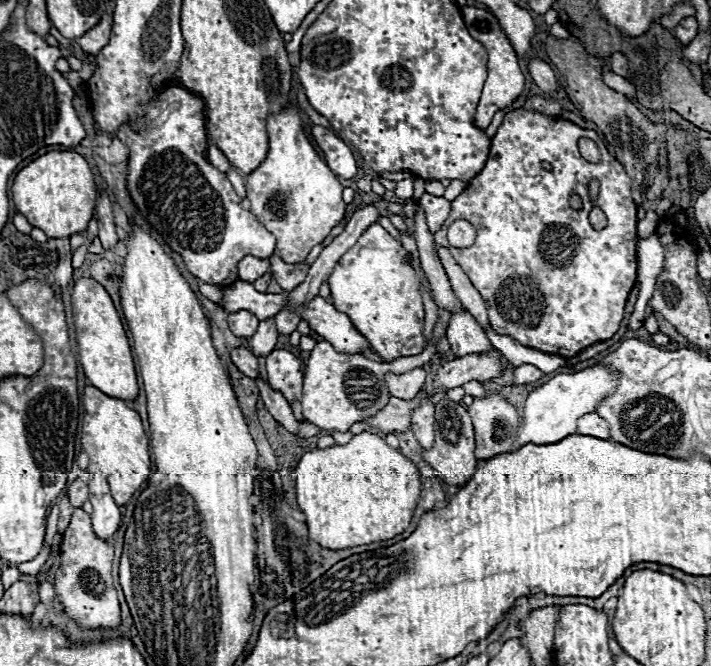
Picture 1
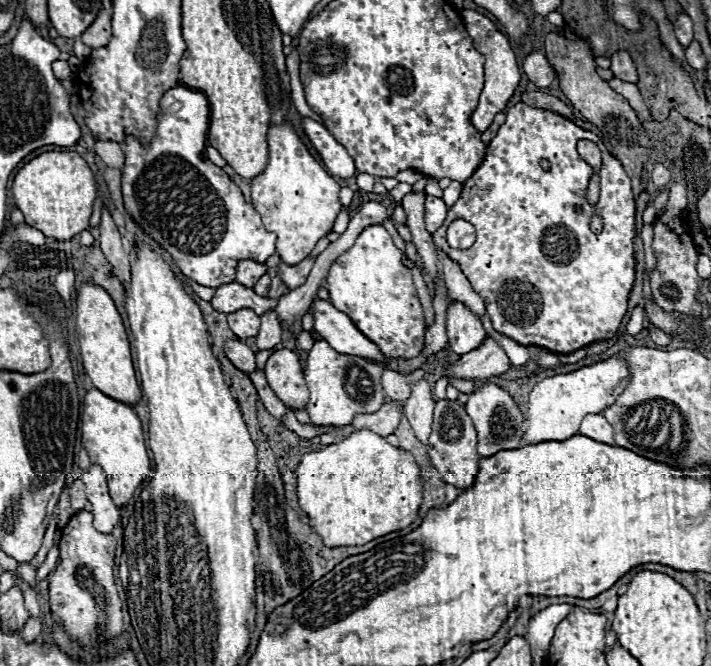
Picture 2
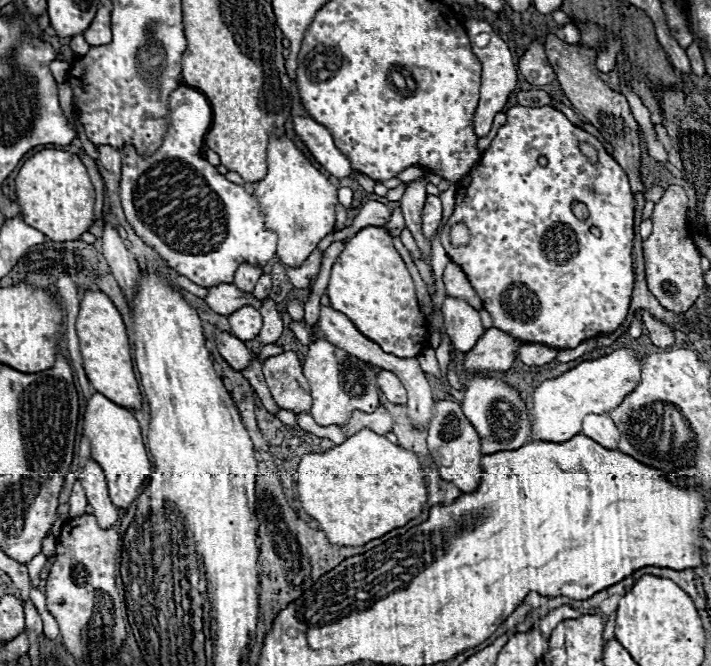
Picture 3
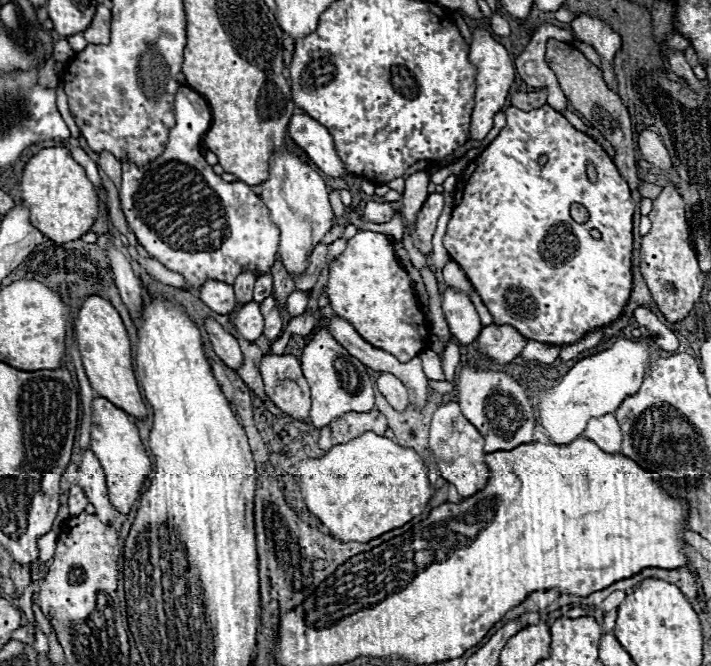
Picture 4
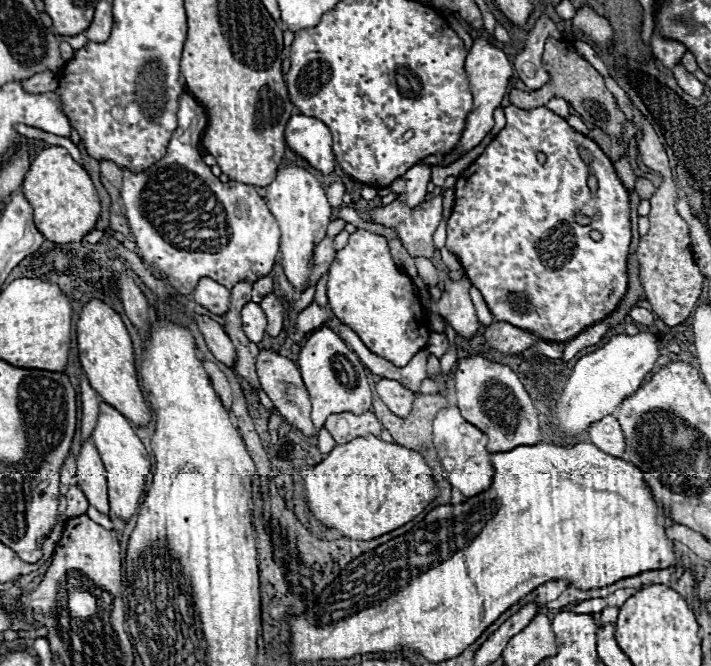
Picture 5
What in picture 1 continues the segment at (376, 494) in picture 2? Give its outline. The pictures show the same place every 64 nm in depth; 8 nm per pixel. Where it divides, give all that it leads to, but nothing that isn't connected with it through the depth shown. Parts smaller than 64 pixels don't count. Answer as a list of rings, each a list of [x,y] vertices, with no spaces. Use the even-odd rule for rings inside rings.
[[[370,432],[356,434],[344,446],[330,446],[322,450],[316,448],[306,452],[296,466],[294,482],[298,506],[306,514],[308,536],[328,550],[346,550],[402,534],[410,526],[410,518],[420,498],[420,476],[416,466],[398,450],[392,450],[382,438]]]

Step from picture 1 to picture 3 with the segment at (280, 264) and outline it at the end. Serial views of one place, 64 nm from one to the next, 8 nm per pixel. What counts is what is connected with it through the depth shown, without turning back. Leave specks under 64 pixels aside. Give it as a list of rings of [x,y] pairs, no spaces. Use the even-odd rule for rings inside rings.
[[[314,250],[302,266],[298,268],[286,268],[286,276],[290,280],[290,284],[294,288],[306,288],[312,280],[312,276],[318,274],[318,268],[320,268],[320,260],[322,260],[322,254],[318,250]]]

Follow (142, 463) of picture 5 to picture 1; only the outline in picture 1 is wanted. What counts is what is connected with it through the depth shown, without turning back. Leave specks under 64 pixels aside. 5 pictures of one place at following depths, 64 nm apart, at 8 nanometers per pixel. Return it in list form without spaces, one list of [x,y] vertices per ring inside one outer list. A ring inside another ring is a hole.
[[[94,386],[84,388],[82,404],[84,404],[84,418],[82,418],[80,444],[90,458],[90,466],[84,472],[102,474],[110,484],[116,504],[126,504],[150,474],[148,438],[142,428],[140,414],[132,410],[124,400],[112,398]]]

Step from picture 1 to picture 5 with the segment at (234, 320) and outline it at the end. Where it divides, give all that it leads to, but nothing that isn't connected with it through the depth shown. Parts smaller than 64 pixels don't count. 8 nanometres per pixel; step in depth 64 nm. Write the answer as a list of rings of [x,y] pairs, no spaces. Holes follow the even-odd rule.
[[[248,302],[242,308],[242,330],[252,342],[260,342],[262,336],[266,334],[266,316],[258,304]]]

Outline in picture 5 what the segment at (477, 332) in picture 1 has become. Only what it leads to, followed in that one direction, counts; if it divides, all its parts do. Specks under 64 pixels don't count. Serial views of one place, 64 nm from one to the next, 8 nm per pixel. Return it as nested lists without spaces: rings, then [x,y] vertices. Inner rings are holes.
[[[468,278],[458,282],[446,280],[440,302],[434,302],[429,298],[425,304],[429,311],[440,314],[456,330],[456,334],[466,340],[470,340],[480,326],[474,312],[474,304],[468,294],[470,286],[472,284],[468,282]]]

